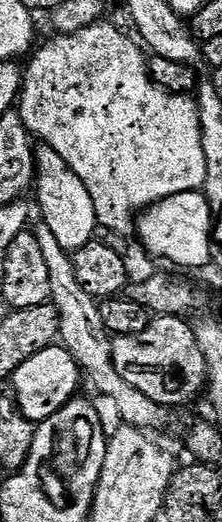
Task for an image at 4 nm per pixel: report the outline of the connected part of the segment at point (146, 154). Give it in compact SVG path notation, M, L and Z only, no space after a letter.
M90 25L74 34L54 36L51 42L46 42L43 46L41 43L33 51L32 57L25 63L27 66L24 66L22 88L16 103L16 113L22 117L26 131L31 136L35 139L42 138L38 140L47 146L51 146L56 152L60 152L60 156L64 156L68 168L72 168L72 172L76 172L76 176L80 176L80 180L84 180L84 188L88 188L88 196L92 196L92 208L96 208L98 225L126 236L130 234L129 230L134 226L134 217L137 216L138 210L140 214L140 212L153 206L155 202L163 202L173 194L189 194L201 191L206 185L206 161L202 147L202 129L200 128L197 101L184 94L172 94L163 86L156 85L150 76L148 58L143 47L133 37L130 39L128 35L121 34L116 27L102 25Z

